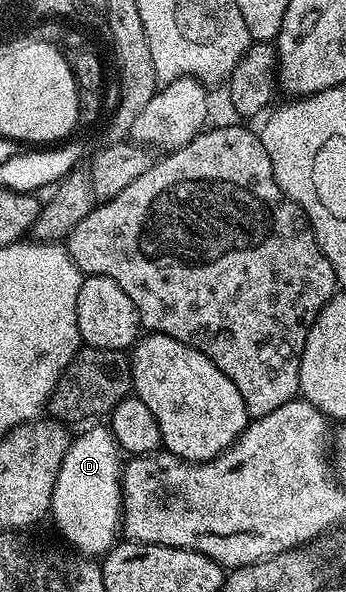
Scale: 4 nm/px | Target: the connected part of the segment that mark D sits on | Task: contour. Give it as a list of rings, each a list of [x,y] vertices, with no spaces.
[[[91,425],[84,435],[75,435],[65,453],[65,461],[54,485],[50,518],[55,518],[59,531],[70,546],[88,557],[102,557],[115,546],[121,535],[123,522],[123,484],[121,482],[121,452],[110,426]]]

